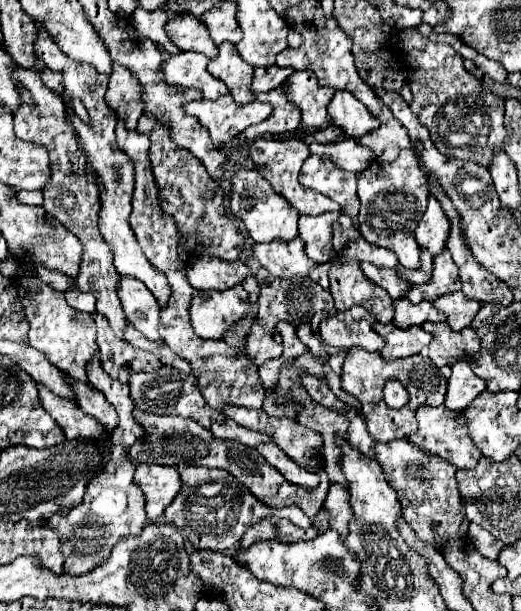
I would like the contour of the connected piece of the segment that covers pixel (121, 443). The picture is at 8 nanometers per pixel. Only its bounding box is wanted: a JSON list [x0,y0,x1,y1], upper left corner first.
[48,357,146,575]

